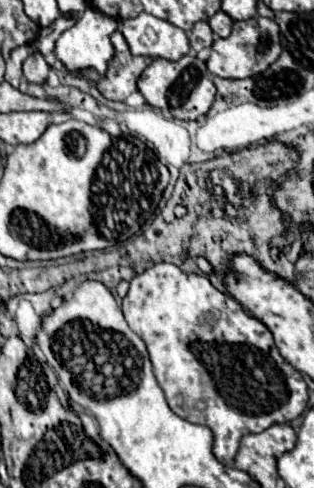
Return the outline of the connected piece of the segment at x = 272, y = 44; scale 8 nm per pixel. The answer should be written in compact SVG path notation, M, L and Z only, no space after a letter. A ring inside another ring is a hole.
M252 17L248 21L236 21L230 37L216 39L212 45L212 53L206 61L206 67L212 75L224 79L246 79L266 71L280 57L280 29L272 19Z

